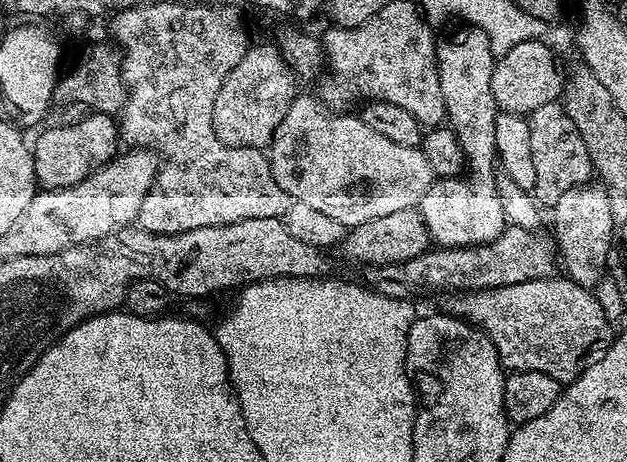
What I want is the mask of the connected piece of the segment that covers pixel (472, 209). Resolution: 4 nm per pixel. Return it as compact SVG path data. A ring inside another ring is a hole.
M461 25L458 28L458 31L450 33L449 39L437 43L437 68L439 85L443 89L447 123L453 128L463 149L467 173L456 179L437 179L421 199L419 210L429 230L429 238L437 247L478 247L495 241L495 237L502 235L507 226L495 178L495 172L499 167L495 145L495 121L499 108L495 101L495 93L491 93L491 73L495 56L489 48L487 37L478 27Z

